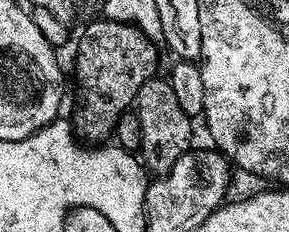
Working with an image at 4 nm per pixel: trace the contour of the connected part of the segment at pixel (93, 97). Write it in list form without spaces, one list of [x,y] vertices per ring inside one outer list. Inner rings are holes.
[[[97,18],[83,29],[78,39],[78,52],[74,55],[74,75],[78,78],[79,91],[72,126],[79,140],[90,145],[101,144],[115,134],[118,118],[135,106],[140,85],[159,74],[159,44],[131,23]]]

